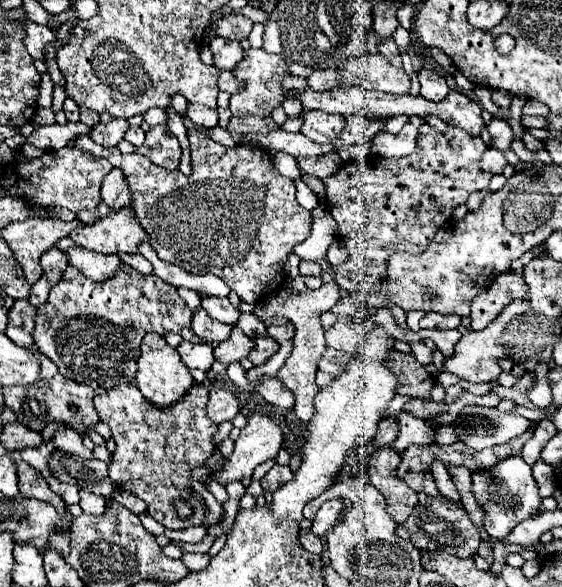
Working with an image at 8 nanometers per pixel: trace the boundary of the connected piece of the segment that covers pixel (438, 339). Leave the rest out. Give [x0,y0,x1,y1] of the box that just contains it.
[420,330,462,358]

